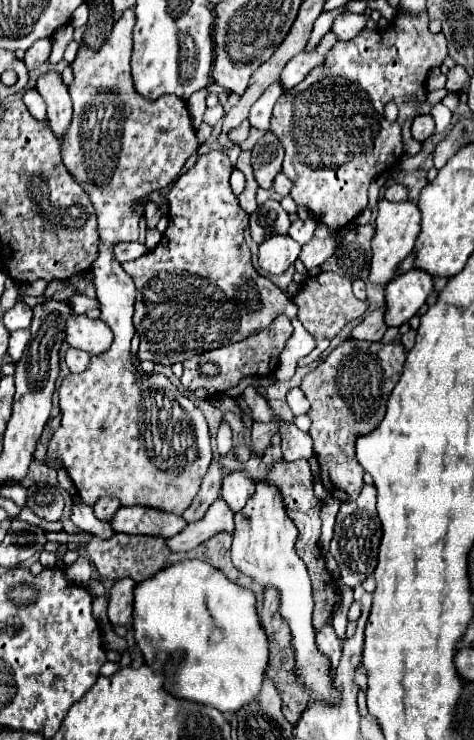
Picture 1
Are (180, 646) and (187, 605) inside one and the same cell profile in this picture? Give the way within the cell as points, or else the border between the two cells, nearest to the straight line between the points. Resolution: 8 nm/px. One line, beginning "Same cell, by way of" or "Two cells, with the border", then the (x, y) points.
Same cell, by way of (180, 629)

